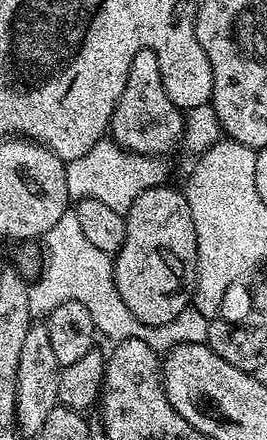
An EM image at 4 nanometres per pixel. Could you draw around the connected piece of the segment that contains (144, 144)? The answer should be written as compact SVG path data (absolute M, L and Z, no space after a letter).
M145 48L137 52L137 56L133 56L133 64L129 64L129 76L125 80L125 92L121 92L121 100L117 100L117 108L111 117L109 134L117 145L134 154L167 156L175 145L180 145L184 141L185 114L183 110L179 111L175 107L174 100L167 95L169 86L165 81L165 70L159 67L159 58L154 53L154 49Z

